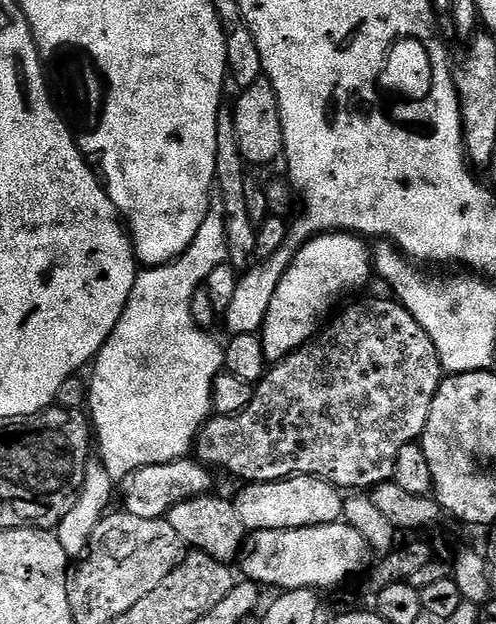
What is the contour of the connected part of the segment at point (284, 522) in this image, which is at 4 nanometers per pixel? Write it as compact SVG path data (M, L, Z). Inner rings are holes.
M298 475L277 483L249 483L234 495L236 512L249 532L266 529L298 529L341 522L345 496L324 479Z

